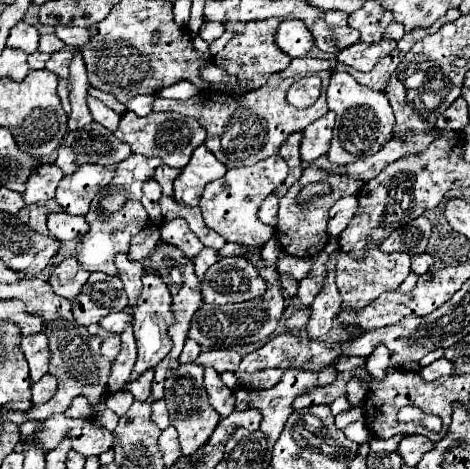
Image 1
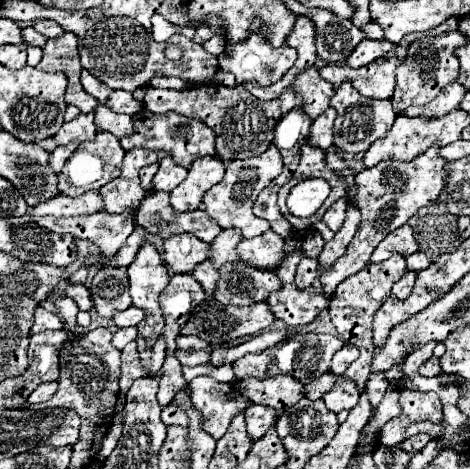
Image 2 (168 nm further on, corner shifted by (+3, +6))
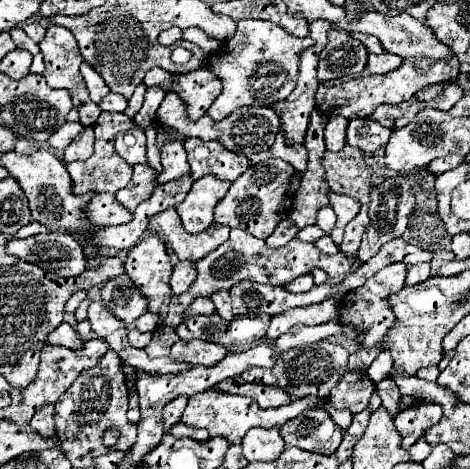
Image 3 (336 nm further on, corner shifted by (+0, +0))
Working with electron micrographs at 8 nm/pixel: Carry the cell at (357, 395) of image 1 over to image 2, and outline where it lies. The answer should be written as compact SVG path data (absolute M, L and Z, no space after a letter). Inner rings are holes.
M394 254L394 256L390 256L388 260L384 260L380 264L368 264L360 272L356 272L354 276L348 276L344 282L338 284L336 292L330 298L328 314L332 318L332 324L336 326L338 334L344 338L344 342L350 342L350 344L354 344L360 350L360 356L342 374L342 376L348 376L348 380L352 380L360 388L360 392L364 390L364 382L368 378L370 362L372 362L372 354L374 354L372 316L380 308L380 304L390 296L392 284L396 280L400 280L404 276L404 272L406 272L404 256Z

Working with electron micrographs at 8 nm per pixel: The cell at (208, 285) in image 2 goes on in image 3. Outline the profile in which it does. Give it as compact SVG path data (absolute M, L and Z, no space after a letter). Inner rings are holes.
M219 290L219 292L215 292L215 294L211 296L211 300L213 300L215 308L217 308L217 314L219 314L223 320L235 318L233 312L231 312L231 298L229 298L229 292Z

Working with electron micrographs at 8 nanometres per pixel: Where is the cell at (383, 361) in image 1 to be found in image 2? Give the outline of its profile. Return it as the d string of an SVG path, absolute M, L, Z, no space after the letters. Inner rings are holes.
M370 372L368 382L366 382L366 394L368 394L368 400L372 402L374 408L376 408L376 406L380 404L380 400L384 398L388 386L390 386L390 382L386 380L384 372Z

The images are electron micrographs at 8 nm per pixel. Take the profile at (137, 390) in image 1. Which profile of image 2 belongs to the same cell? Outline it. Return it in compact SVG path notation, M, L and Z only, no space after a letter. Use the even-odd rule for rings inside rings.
M140 336L136 338L136 342L138 342L138 352L140 352L140 360L144 364L144 370L148 372L148 376L156 376L156 372L160 372L160 368L162 368L164 356L166 356L164 338L160 336L152 348L148 348L144 344L144 338L140 338Z

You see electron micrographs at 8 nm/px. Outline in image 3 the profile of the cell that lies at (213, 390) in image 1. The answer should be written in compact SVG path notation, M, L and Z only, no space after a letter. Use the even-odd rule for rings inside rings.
M201 392L189 398L189 404L181 416L181 422L187 426L195 426L195 428L205 428L209 430L211 436L223 436L227 438L231 444L239 444L243 440L243 436L247 434L247 430L251 428L269 428L269 426L283 426L285 422L289 422L291 418L297 418L303 410L313 408L317 402L315 396L307 396L301 400L295 400L287 406L279 406L279 408L267 408L261 410L259 406L255 406L255 401L251 398L243 398L243 396L235 396L235 394L221 394L221 392Z

